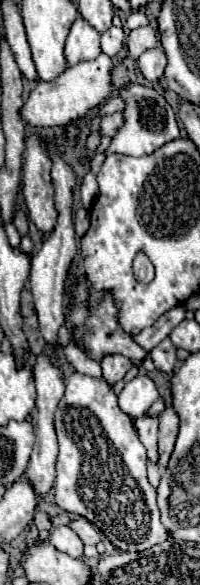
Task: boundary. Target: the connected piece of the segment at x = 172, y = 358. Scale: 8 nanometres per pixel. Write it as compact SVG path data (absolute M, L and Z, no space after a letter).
M165 338L163 342L159 342L151 352L149 352L153 364L157 370L171 374L175 370L177 364L177 356L175 356L175 346L171 344L169 338Z

